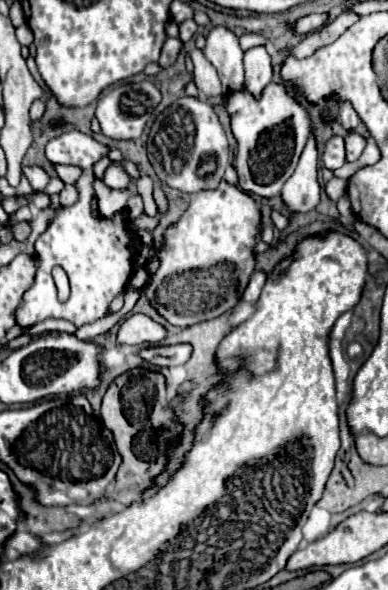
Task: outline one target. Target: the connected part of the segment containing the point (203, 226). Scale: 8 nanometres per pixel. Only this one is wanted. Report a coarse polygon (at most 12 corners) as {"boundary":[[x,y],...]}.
{"boundary":[[198,192],[144,296],[182,328],[230,312],[254,272],[260,210]]}

